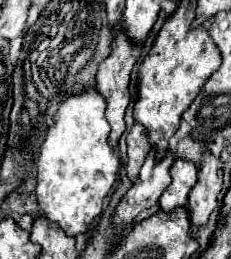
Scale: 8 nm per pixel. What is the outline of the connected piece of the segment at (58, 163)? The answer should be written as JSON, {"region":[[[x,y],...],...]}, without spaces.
{"region":[[[85,88],[79,94],[73,94],[59,104],[59,110],[53,114],[53,124],[47,128],[47,136],[39,148],[37,156],[37,202],[51,222],[57,222],[67,236],[85,234],[93,228],[95,218],[103,212],[103,200],[109,196],[117,174],[121,170],[119,154],[109,146],[107,138],[111,132],[109,122],[105,120],[105,100],[97,88]]]}

